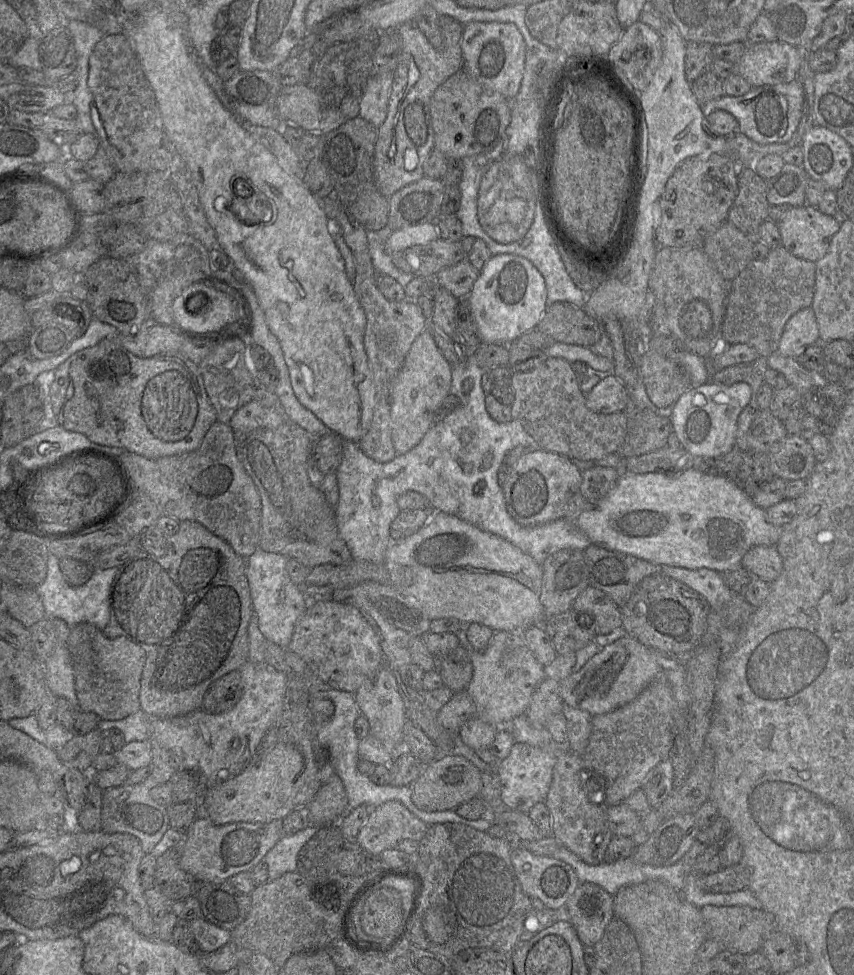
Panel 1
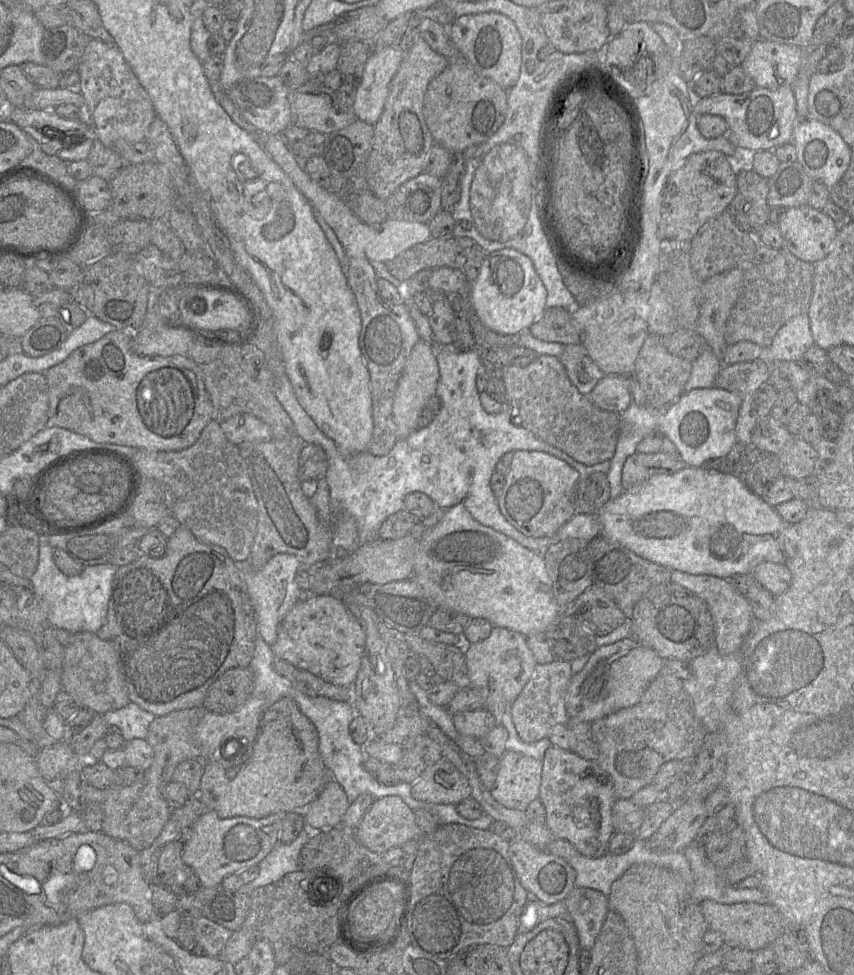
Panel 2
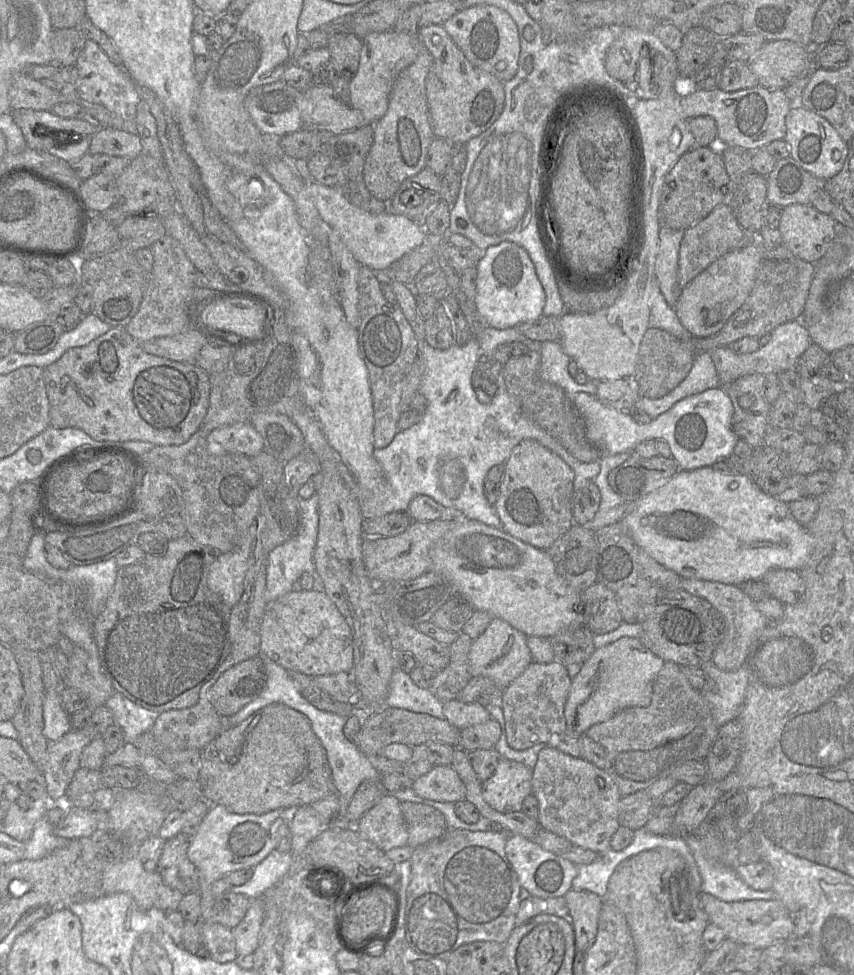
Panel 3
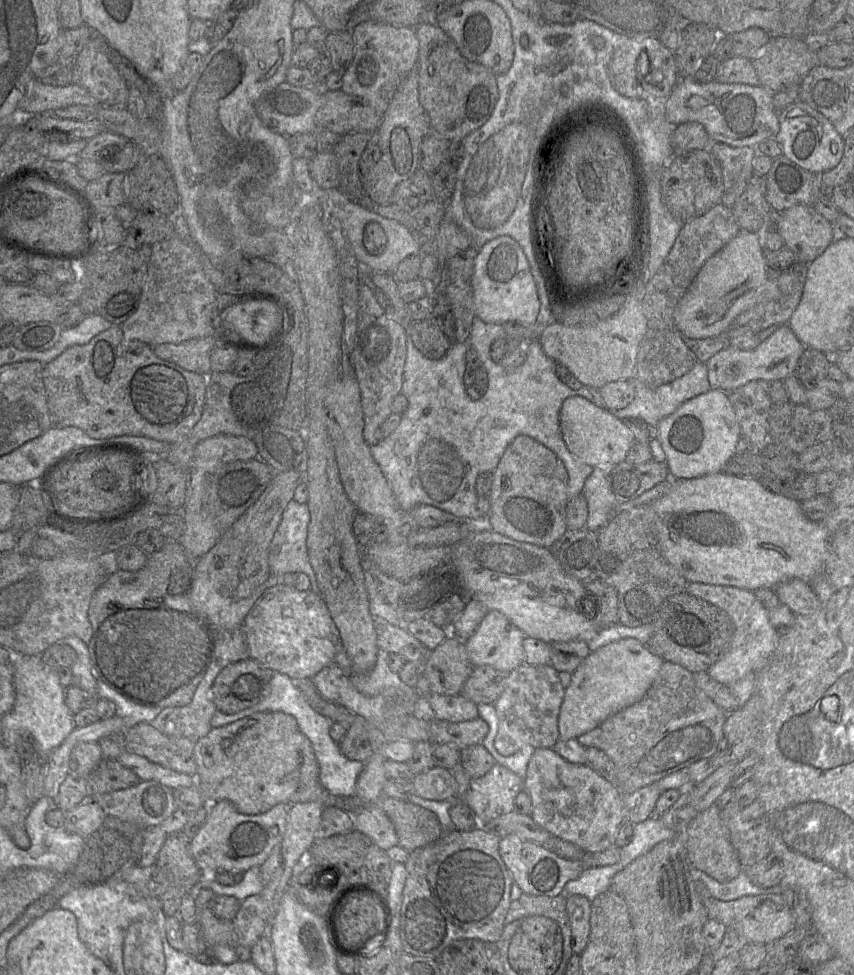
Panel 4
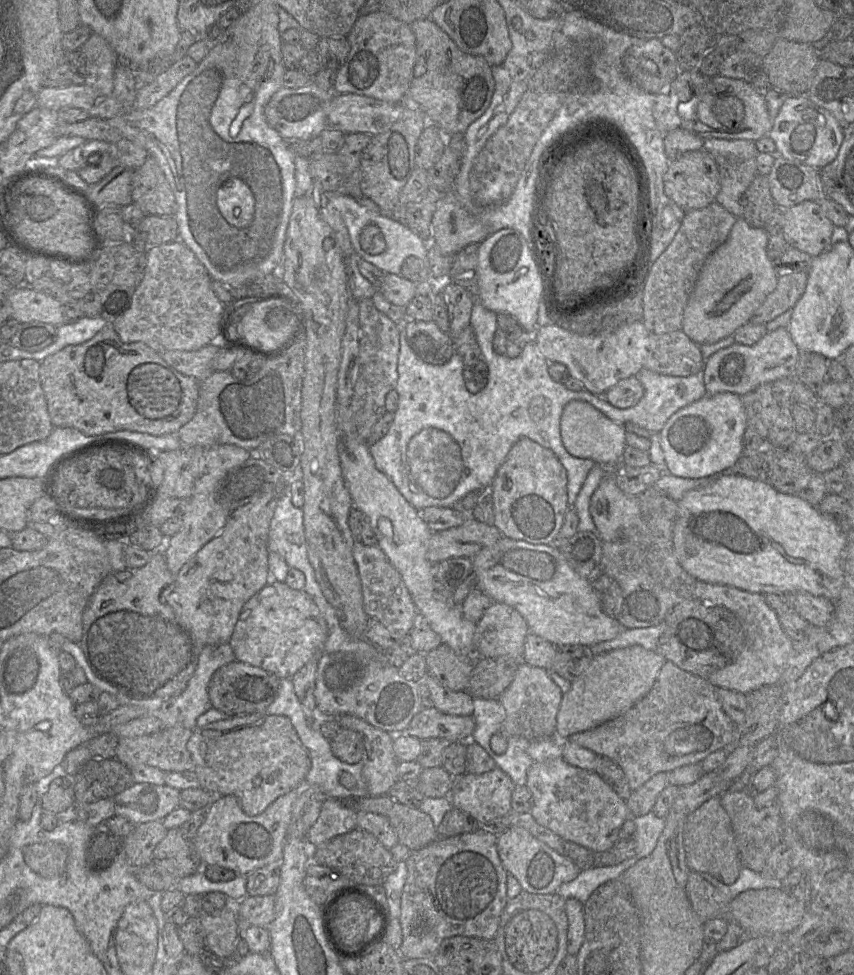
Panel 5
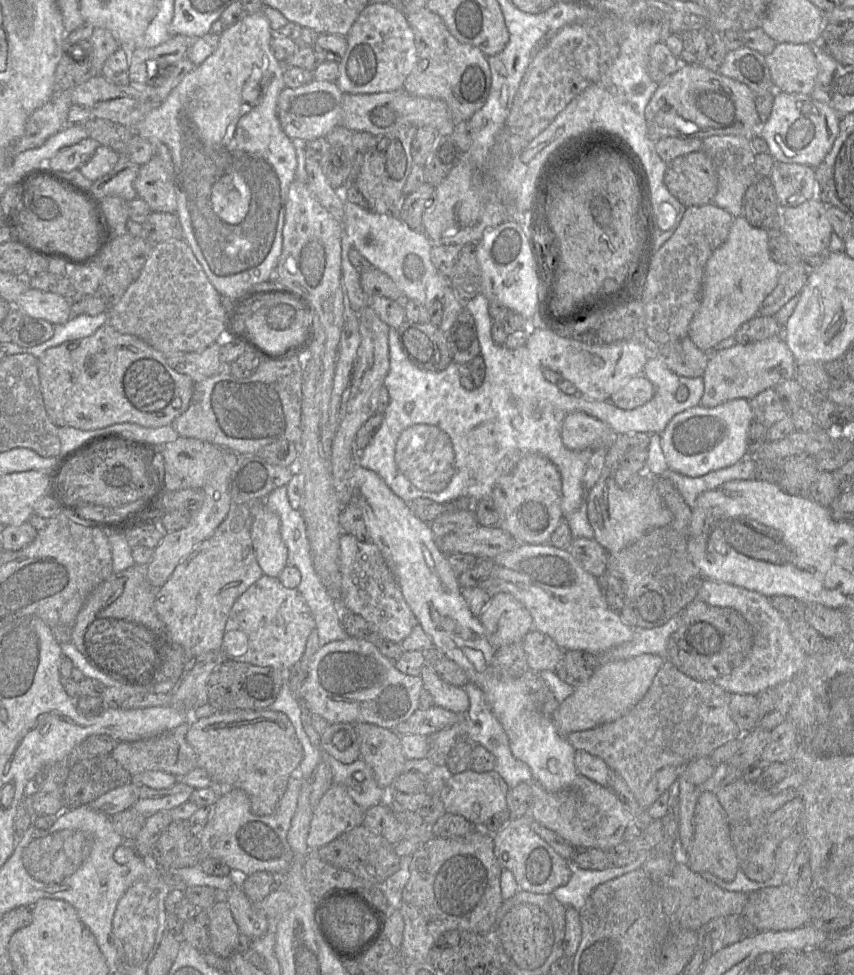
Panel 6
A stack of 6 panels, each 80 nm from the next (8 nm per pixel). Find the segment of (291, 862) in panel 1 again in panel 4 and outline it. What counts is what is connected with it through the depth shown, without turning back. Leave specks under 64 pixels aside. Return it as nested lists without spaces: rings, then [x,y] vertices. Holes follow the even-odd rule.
[[[253,867],[244,872],[244,878],[240,883],[232,886],[220,884],[209,873],[204,873],[203,878],[191,892],[210,889],[216,895],[233,896],[242,901],[249,896],[261,894],[263,888],[259,867]]]

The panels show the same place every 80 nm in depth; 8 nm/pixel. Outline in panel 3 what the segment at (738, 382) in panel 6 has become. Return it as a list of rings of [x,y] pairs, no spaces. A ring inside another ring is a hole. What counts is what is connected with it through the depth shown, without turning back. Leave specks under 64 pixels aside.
[[[800,319],[793,320],[776,327],[765,345],[750,354],[737,354],[730,347],[718,347],[710,351],[720,384],[728,385],[737,379],[751,375],[763,374],[776,376],[778,373],[796,368],[797,363],[812,343],[807,325]]]

